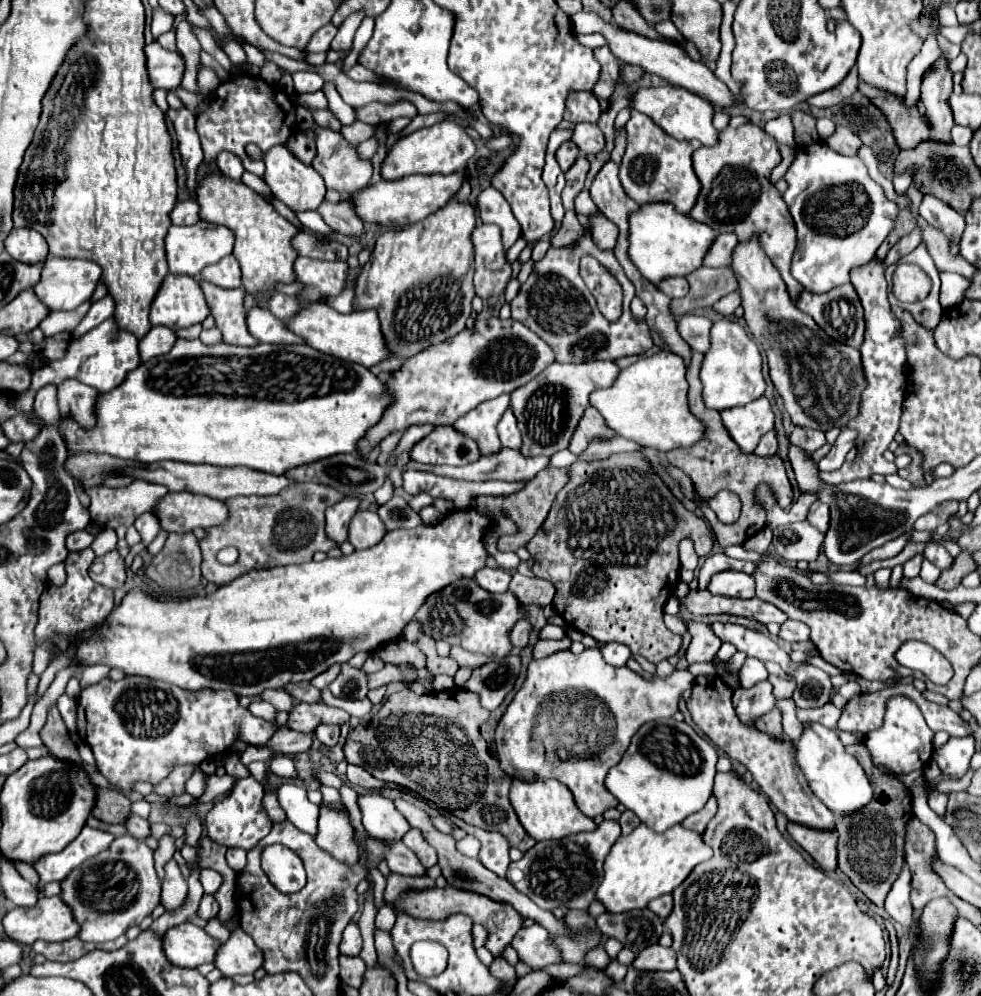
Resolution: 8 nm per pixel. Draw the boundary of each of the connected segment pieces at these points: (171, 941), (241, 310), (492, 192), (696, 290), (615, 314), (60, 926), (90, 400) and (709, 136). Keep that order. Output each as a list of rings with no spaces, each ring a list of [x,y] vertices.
[[[187,921],[163,935],[165,957],[177,967],[199,967],[201,963],[213,963],[217,947],[219,941]]]
[[[201,283],[207,305],[211,309],[211,315],[215,317],[215,325],[223,335],[223,341],[229,345],[241,345],[241,347],[253,347],[259,341],[249,335],[245,327],[245,291],[243,289],[221,289],[211,283]]]
[[[483,189],[477,197],[477,209],[483,223],[495,223],[501,227],[505,249],[509,249],[519,239],[519,223],[513,217],[507,199],[497,189]]]
[[[699,267],[697,271],[687,275],[687,281],[691,285],[687,297],[683,299],[673,299],[671,309],[675,317],[683,313],[691,313],[695,309],[711,307],[715,301],[719,301],[723,295],[731,293],[735,287],[735,279],[729,273],[729,269],[709,269],[709,267]]]
[[[585,256],[580,261],[580,276],[588,289],[597,299],[599,311],[609,321],[617,321],[621,317],[621,285],[617,279],[592,256]]]
[[[43,897],[35,907],[15,907],[3,917],[9,939],[33,945],[35,941],[67,941],[79,931],[71,909],[61,897]]]
[[[67,379],[65,383],[61,383],[61,387],[57,387],[57,399],[59,399],[61,415],[73,413],[75,421],[81,423],[83,427],[95,425],[93,405],[95,405],[97,393],[99,393],[97,389],[85,385],[77,379]]]
[[[673,85],[641,87],[629,97],[629,107],[635,111],[641,111],[643,115],[649,115],[649,119],[653,119],[653,123],[657,123],[673,139],[679,139],[679,141],[681,139],[683,141],[697,139],[703,145],[715,145],[717,143],[717,131],[711,123],[713,107],[705,99],[689,93],[687,89],[673,87]]]

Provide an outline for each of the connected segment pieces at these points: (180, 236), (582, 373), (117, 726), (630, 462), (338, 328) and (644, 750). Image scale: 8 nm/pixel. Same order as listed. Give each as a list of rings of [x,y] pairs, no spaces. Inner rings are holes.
[[[199,221],[189,227],[173,225],[165,237],[167,245],[167,263],[173,275],[199,275],[207,265],[219,263],[221,257],[233,253],[233,233],[227,227],[219,227],[207,221]]]
[[[553,363],[541,371],[527,385],[511,393],[511,409],[517,417],[521,435],[523,435],[523,455],[553,455],[561,449],[567,449],[569,439],[589,405],[589,393],[595,389],[609,387],[619,375],[619,367],[609,363],[579,363],[563,365]]]
[[[123,677],[121,681],[109,681],[109,679],[103,679],[101,683],[93,685],[93,687],[87,687],[81,691],[79,695],[79,701],[77,701],[77,733],[81,737],[81,741],[85,741],[91,749],[93,749],[93,755],[95,755],[95,761],[97,761],[97,767],[99,771],[121,791],[129,791],[131,783],[133,781],[149,781],[153,785],[161,783],[171,771],[173,767],[177,765],[185,765],[185,763],[203,763],[203,761],[211,761],[215,759],[215,755],[227,755],[231,751],[231,747],[237,743],[237,741],[245,741],[247,745],[263,745],[271,739],[271,735],[275,733],[277,727],[269,725],[265,719],[261,717],[255,717],[249,709],[241,707],[239,705],[239,697],[233,695],[233,691],[209,691],[209,689],[203,689],[203,691],[185,691],[185,689],[179,689],[179,687],[173,687],[169,683],[163,683],[163,681],[157,681],[157,679],[145,679],[145,677]]]
[[[619,453],[619,455],[611,455],[605,461],[591,461],[591,463],[579,461],[579,463],[573,463],[569,467],[569,475],[571,477],[569,477],[567,485],[559,491],[559,495],[557,495],[557,499],[555,499],[545,523],[541,525],[541,531],[537,531],[537,537],[533,537],[525,545],[525,549],[531,553],[531,557],[535,561],[533,563],[533,575],[551,581],[555,585],[555,589],[557,589],[555,599],[553,599],[555,613],[561,615],[573,629],[577,629],[577,631],[581,631],[581,633],[597,639],[597,641],[619,641],[619,643],[627,645],[631,649],[631,653],[639,653],[647,661],[651,661],[655,665],[665,661],[665,659],[669,659],[669,657],[673,657],[673,655],[677,655],[679,649],[681,649],[681,637],[671,633],[665,627],[665,623],[663,623],[663,607],[665,607],[667,599],[673,595],[675,585],[679,583],[679,543],[683,539],[689,539],[689,541],[693,541],[693,545],[697,549],[697,555],[699,557],[707,557],[711,553],[711,545],[713,545],[713,533],[711,533],[709,525],[705,523],[703,517],[697,517],[695,513],[687,511],[681,505],[679,497],[675,497],[667,489],[667,485],[661,481],[661,477],[655,471],[649,469],[649,463],[639,453]]]
[[[313,303],[305,311],[297,313],[293,319],[287,321],[287,327],[303,337],[311,347],[325,355],[335,355],[337,359],[345,359],[351,363],[361,363],[363,367],[375,367],[387,359],[391,359],[389,349],[385,347],[385,337],[381,337],[381,323],[377,311],[363,309],[353,313],[339,313],[325,303]]]
[[[659,719],[645,723],[631,739],[629,749],[625,751],[623,759],[609,769],[605,777],[605,787],[613,797],[619,799],[621,805],[625,805],[629,811],[633,811],[641,823],[645,823],[649,829],[661,833],[671,829],[673,825],[681,823],[691,813],[697,813],[707,803],[711,791],[713,791],[713,777],[715,777],[715,763],[717,763],[717,751],[715,747],[703,739],[691,725],[685,721],[675,719]]]

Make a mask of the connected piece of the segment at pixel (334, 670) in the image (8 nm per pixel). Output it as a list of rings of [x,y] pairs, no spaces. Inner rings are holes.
[[[333,665],[333,667],[329,667],[329,671],[321,673],[317,679],[313,679],[313,683],[317,689],[325,689],[325,687],[329,687],[329,683],[333,683],[333,679],[337,675],[339,675],[339,665]]]

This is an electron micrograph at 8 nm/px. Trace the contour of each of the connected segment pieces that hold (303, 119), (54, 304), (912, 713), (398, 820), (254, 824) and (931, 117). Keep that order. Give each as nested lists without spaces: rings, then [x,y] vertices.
[[[303,107],[297,108],[296,115],[296,125],[301,131],[313,131],[315,133],[317,157],[313,161],[313,167],[321,173],[321,177],[325,179],[325,185],[329,189],[335,189],[339,193],[351,193],[351,191],[357,191],[357,189],[363,189],[369,185],[369,179],[373,175],[373,165],[371,165],[371,159],[359,157],[357,145],[349,143],[339,131],[317,125],[311,112]]]
[[[49,257],[43,265],[41,279],[33,285],[33,291],[41,299],[41,303],[45,303],[49,307],[49,311],[73,311],[75,307],[79,307],[81,303],[91,299],[99,277],[101,277],[101,267],[91,261],[51,259]]]
[[[897,695],[889,699],[885,709],[885,723],[881,729],[865,735],[865,747],[871,753],[875,767],[883,773],[883,767],[895,775],[907,775],[915,769],[923,769],[933,755],[933,731],[929,731],[918,706],[909,698]]]
[[[379,793],[361,795],[359,807],[363,813],[363,825],[369,837],[385,843],[387,847],[393,845],[395,841],[401,841],[403,835],[409,831],[407,819],[399,815],[393,801]]]
[[[253,775],[235,781],[229,795],[223,801],[217,801],[207,813],[207,835],[225,847],[241,847],[245,851],[253,849],[253,845],[257,845],[271,831],[273,825],[261,799],[263,787],[253,779]]]
[[[941,57],[935,63],[935,71],[929,77],[925,77],[921,83],[921,99],[927,107],[927,123],[931,129],[929,139],[933,139],[935,143],[953,143],[951,127],[955,123],[947,103],[951,95],[951,87],[953,87],[951,71],[947,69],[945,59]]]

